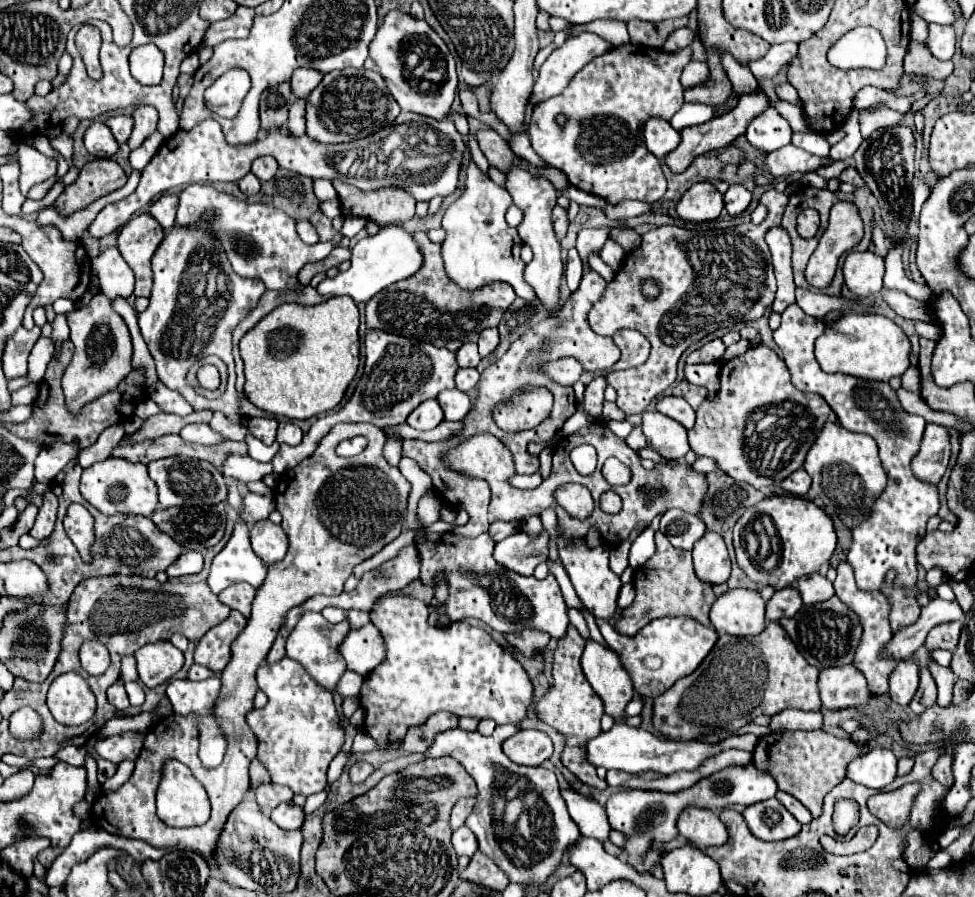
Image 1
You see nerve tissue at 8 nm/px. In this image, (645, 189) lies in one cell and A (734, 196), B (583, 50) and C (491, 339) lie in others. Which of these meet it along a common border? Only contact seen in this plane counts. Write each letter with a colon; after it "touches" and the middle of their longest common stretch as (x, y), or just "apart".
A: apart
B: touches (572, 77)
C: apart

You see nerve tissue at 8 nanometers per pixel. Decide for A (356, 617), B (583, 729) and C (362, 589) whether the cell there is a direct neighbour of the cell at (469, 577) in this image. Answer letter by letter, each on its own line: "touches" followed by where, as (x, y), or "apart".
A: apart
B: touches (565, 633)
C: touches (420, 559)

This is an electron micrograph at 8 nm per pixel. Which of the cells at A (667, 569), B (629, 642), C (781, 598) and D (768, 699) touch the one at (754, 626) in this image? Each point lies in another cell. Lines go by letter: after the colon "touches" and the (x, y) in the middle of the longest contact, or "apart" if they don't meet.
A: touches (710, 609)
B: touches (715, 629)
C: touches (764, 612)
D: touches (758, 633)

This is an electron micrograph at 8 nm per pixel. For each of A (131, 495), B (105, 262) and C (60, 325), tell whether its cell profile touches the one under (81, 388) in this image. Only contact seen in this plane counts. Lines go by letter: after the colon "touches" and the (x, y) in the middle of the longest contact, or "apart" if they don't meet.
A: apart
B: touches (106, 295)
C: touches (67, 325)

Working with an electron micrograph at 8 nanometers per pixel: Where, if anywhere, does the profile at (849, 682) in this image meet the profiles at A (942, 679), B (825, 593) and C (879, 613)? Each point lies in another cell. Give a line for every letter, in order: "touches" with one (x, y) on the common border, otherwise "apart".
A: apart
B: apart
C: touches (863, 677)

